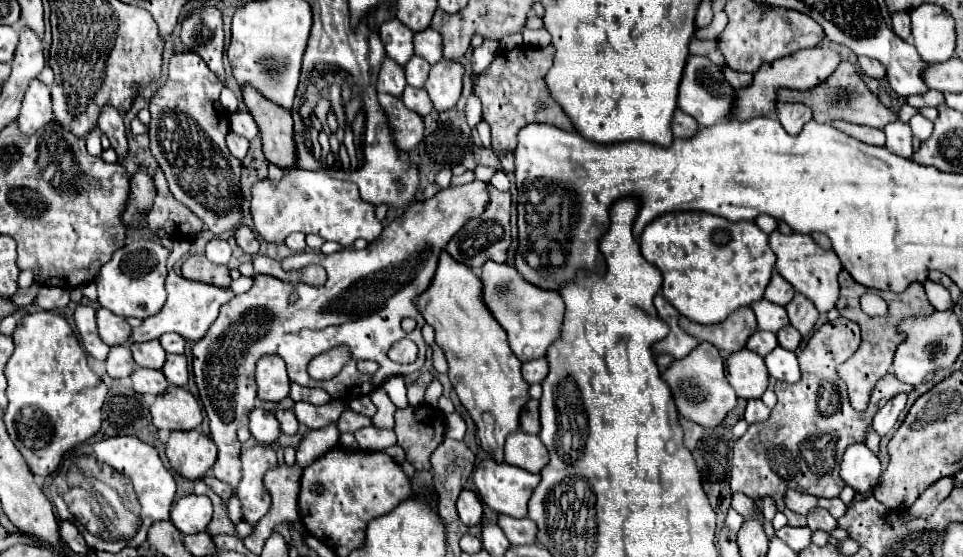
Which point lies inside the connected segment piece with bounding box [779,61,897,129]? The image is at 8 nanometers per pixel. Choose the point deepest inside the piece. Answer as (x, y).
(844, 96)

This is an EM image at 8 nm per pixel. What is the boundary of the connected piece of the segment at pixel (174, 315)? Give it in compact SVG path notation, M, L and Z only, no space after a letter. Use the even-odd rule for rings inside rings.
M169 271L167 275L167 283L165 283L165 289L167 289L167 303L163 305L163 309L145 319L141 327L133 329L133 339L131 341L151 341L151 339L157 339L161 337L163 333L179 333L181 337L189 339L189 341L199 341L207 329L213 325L213 321L217 319L219 315L219 309L221 305L225 305L227 301L231 301L235 297L235 293L227 287L217 287L217 285L209 285L209 283L199 283L199 281L189 281L185 277L179 277L175 275L173 271Z

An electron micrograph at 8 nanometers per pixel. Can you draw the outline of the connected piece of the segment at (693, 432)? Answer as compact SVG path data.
M679 417L679 425L683 427L683 433L685 433L683 435L683 445L687 449L695 449L697 441L703 437L703 427L697 425L697 423L693 423L693 421L687 421L683 417Z

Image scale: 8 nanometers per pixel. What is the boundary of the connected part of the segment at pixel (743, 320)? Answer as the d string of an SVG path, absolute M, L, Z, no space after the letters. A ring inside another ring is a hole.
M739 307L723 323L701 327L685 317L679 319L679 327L699 341L709 341L725 351L739 351L745 347L747 339L757 331L755 313L751 307Z

